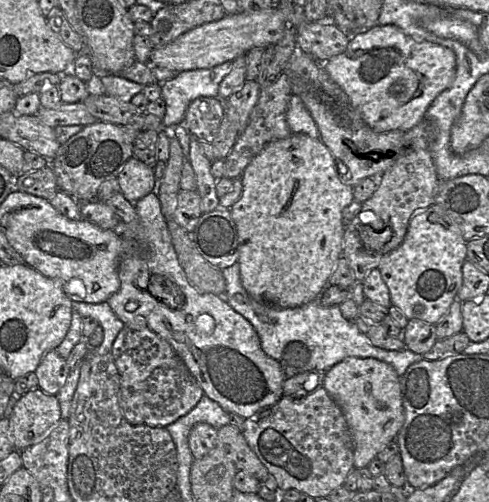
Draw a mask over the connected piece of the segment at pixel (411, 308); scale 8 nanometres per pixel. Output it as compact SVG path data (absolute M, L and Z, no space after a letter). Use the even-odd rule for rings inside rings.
M434 203L412 216L402 243L385 255L377 268L389 289L392 305L396 306L408 320L421 320L436 325L447 313L452 302L457 299L457 293L463 283L462 266L466 259L467 241L461 230L446 210ZM432 213L439 215L438 222L430 221Z

